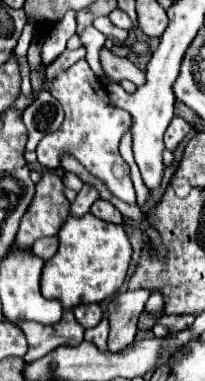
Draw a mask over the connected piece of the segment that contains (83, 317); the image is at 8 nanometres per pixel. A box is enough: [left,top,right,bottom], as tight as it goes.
[71,303,103,329]

